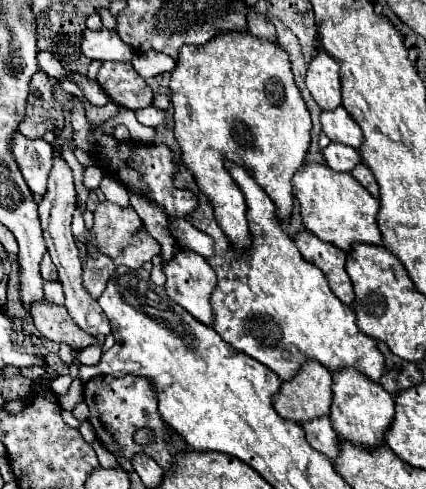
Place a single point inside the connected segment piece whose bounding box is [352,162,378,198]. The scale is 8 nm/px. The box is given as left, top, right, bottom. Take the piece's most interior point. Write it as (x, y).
(362, 173)

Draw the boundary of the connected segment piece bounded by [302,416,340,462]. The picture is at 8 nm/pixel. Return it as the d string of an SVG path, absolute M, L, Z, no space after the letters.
M322 416L318 420L310 420L304 426L306 432L306 440L310 442L310 446L318 452L322 452L324 456L330 458L330 462L336 462L338 454L340 454L340 440L336 436L336 432L330 426L328 416Z

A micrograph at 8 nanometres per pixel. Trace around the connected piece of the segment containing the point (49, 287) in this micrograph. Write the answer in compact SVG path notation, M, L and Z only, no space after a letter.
M46 280L44 282L44 296L50 300L50 302L56 302L56 304L62 304L64 302L64 290L62 290L62 284L60 280Z

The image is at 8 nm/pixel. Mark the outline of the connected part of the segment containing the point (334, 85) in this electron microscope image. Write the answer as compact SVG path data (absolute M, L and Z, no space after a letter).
M324 50L308 64L306 88L314 96L320 108L330 110L340 104L340 66Z

